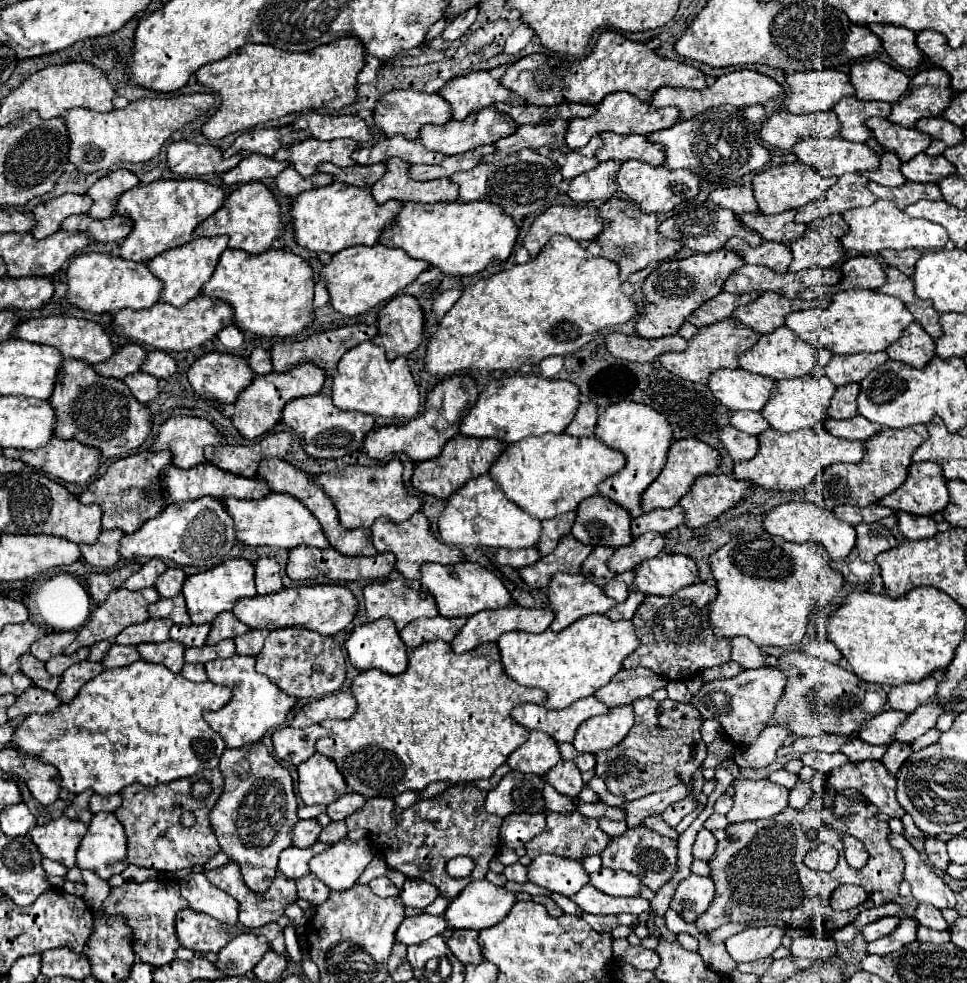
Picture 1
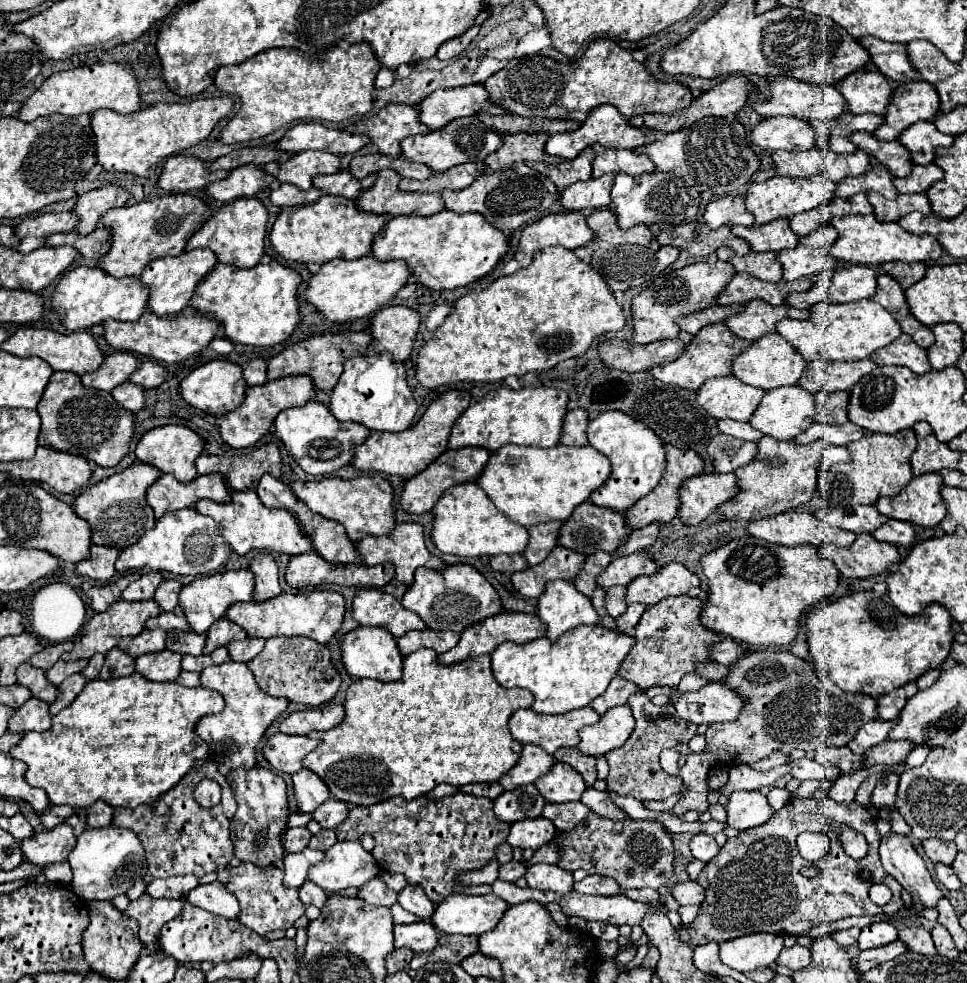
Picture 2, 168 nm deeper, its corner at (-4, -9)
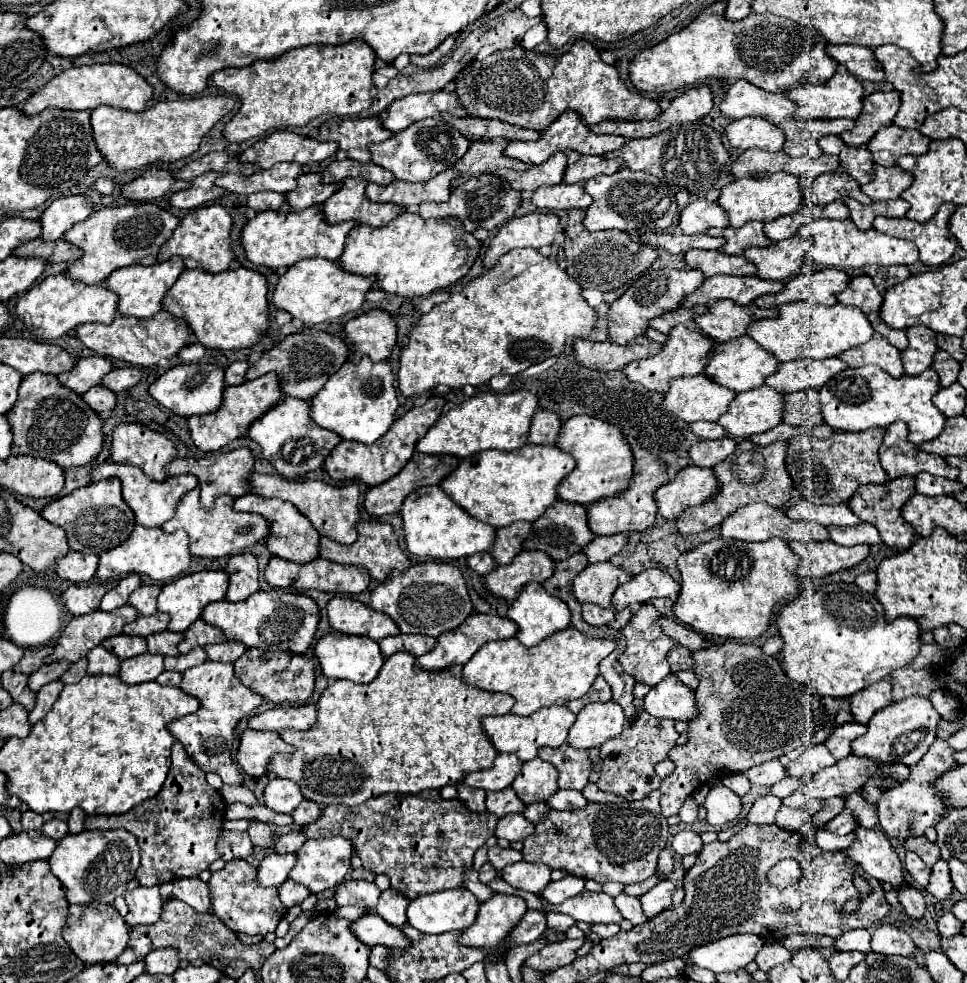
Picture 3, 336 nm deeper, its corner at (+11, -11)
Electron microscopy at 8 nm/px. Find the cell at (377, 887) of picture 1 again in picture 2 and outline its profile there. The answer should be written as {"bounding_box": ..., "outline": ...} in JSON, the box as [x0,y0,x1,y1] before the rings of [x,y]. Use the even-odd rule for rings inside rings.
{"bounding_box":[359,877,397,907],"outline":[[[375,877],[371,881],[367,881],[367,885],[363,885],[359,889],[359,899],[371,903],[371,905],[383,905],[383,907],[391,907],[397,903],[397,893],[391,891],[381,877]]]}

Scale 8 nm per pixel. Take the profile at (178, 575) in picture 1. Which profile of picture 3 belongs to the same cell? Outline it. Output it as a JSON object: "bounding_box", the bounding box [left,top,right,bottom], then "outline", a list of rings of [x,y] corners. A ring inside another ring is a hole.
{"bounding_box":[128,585,160,615],"outline":[[[142,585],[140,589],[136,589],[128,603],[140,613],[140,615],[152,615],[158,611],[156,607],[156,599],[158,599],[158,593],[160,593],[160,587],[158,585]]]}

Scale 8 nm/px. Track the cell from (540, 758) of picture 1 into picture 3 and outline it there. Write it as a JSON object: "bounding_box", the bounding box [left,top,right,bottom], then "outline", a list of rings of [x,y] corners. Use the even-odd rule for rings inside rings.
{"bounding_box":[462,753,522,791],"outline":[[[500,753],[500,755],[496,755],[492,769],[468,773],[462,779],[462,783],[472,787],[472,789],[500,791],[500,789],[506,789],[512,785],[514,777],[520,773],[520,767],[522,767],[522,761],[516,759],[516,755]]]}

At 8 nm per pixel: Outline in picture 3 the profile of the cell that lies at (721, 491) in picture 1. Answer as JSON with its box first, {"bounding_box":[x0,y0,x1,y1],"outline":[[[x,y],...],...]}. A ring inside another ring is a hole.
{"bounding_box":[654,465,718,519],"outline":[[[688,465],[680,469],[672,481],[662,485],[654,497],[658,503],[658,513],[664,519],[676,519],[684,509],[708,501],[716,495],[716,491],[718,483],[712,469]]]}

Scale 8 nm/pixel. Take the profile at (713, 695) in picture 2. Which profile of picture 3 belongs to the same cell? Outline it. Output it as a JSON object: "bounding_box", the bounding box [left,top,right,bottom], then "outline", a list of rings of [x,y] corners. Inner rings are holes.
{"bounding_box":[644,673,696,721],"outline":[[[670,673],[648,691],[648,695],[644,697],[644,711],[654,717],[690,721],[692,717],[696,717],[694,691],[688,689],[680,679],[676,679],[674,673]]]}

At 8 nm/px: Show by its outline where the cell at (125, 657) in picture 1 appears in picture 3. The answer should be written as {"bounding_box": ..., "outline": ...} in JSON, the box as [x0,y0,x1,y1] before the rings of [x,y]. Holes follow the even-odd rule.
{"bounding_box":[88,645,120,675],"outline":[[[102,645],[94,647],[88,655],[88,673],[90,675],[100,675],[100,673],[110,673],[110,675],[116,675],[118,669],[120,669],[120,661],[116,659],[116,655],[108,653]]]}

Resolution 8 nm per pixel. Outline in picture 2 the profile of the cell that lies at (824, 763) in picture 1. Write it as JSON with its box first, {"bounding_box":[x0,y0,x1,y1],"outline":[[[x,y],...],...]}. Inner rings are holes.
{"bounding_box":[789,757,841,781],"outline":[[[803,757],[803,759],[791,759],[791,771],[789,771],[795,779],[799,781],[805,781],[805,779],[817,779],[817,781],[835,781],[841,771],[835,769],[833,763],[827,763],[827,765],[821,765],[817,763],[815,759],[811,757]]]}

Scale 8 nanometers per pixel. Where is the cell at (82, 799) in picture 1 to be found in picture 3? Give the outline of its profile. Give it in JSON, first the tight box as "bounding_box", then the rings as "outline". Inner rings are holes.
{"bounding_box":[42,817,68,841],"outline":[[[54,817],[54,819],[50,819],[50,821],[46,821],[46,823],[42,825],[42,831],[44,831],[46,837],[50,837],[50,839],[54,839],[54,841],[60,841],[60,839],[68,833],[68,825],[66,825],[66,821]]]}

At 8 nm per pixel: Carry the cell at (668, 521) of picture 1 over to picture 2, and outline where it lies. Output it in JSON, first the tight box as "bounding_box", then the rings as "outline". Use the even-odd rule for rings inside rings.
{"bounding_box":[619,523,661,555],"outline":[[[651,523],[643,529],[633,529],[629,541],[619,549],[621,555],[631,555],[637,549],[649,549],[655,543],[655,539],[659,537],[659,529],[661,529],[661,523]]]}

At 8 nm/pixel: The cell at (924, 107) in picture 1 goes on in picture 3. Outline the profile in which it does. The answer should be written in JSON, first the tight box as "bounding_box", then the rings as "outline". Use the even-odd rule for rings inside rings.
{"bounding_box":[840,91,900,147],"outline":[[[896,91],[872,93],[872,95],[864,97],[862,105],[864,107],[856,119],[854,129],[844,131],[844,135],[840,135],[840,139],[852,147],[866,145],[868,139],[872,139],[872,135],[878,129],[892,125],[892,117],[896,115],[896,111],[900,107],[900,95],[896,95]]]}

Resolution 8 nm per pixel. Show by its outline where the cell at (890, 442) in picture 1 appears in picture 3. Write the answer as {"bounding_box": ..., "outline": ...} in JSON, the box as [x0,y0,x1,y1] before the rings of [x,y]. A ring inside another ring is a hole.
{"bounding_box":[786,427,888,505],"outline":[[[882,427],[858,433],[836,431],[828,439],[816,439],[812,435],[792,437],[788,441],[786,469],[792,477],[794,487],[800,491],[802,497],[816,505],[836,505],[848,503],[848,499],[860,485],[886,483],[888,477],[884,475],[884,469],[880,467],[878,461],[878,447],[882,437],[884,437]]]}

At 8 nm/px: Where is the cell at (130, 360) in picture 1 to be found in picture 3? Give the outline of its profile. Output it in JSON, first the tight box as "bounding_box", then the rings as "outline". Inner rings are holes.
{"bounding_box":[58,357,112,395],"outline":[[[84,357],[84,359],[78,359],[74,369],[68,371],[68,373],[62,373],[58,377],[58,381],[64,385],[64,387],[70,387],[74,393],[82,395],[86,393],[90,387],[98,385],[100,379],[112,371],[112,363],[110,359],[106,357]]]}

